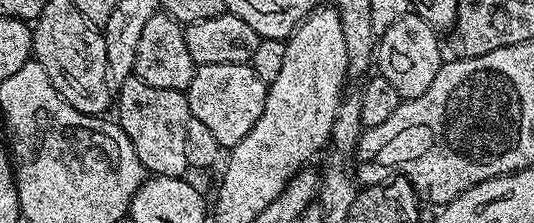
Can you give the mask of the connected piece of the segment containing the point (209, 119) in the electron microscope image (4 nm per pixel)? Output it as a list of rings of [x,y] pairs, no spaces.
[[[247,63],[199,65],[186,94],[192,118],[208,126],[210,133],[218,137],[221,148],[231,149],[242,141],[242,137],[246,137],[246,133],[250,133],[250,129],[254,129],[254,121],[262,117],[262,109],[266,109],[268,84]]]

